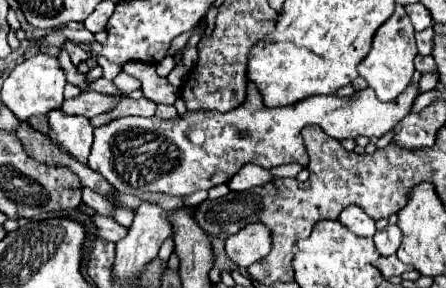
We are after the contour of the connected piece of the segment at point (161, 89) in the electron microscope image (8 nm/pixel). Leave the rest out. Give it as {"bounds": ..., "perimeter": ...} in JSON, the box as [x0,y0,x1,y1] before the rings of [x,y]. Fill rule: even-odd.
{"bounds":[122,62,178,104],"perimeter":[[[128,62],[122,66],[126,74],[138,72],[138,80],[142,82],[142,92],[146,98],[152,98],[156,104],[174,104],[178,98],[178,90],[168,84],[166,78],[156,74],[156,66],[144,62]]]}

